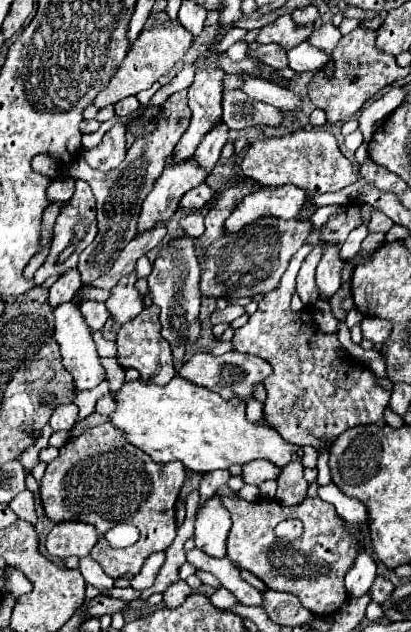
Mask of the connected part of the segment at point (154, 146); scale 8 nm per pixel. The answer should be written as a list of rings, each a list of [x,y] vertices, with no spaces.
[[[180,90],[172,94],[156,112],[154,132],[136,138],[134,144],[128,148],[124,162],[116,170],[110,170],[106,174],[96,172],[88,168],[88,164],[82,158],[76,158],[72,164],[66,166],[68,176],[82,178],[92,186],[98,204],[98,236],[80,254],[80,262],[78,262],[78,272],[84,284],[102,276],[116,262],[116,256],[122,252],[122,248],[136,236],[136,216],[140,216],[140,204],[144,196],[148,196],[148,192],[152,190],[154,182],[160,178],[166,166],[166,158],[172,154],[182,134],[188,130],[190,118],[192,118],[192,110],[188,106],[188,92]]]

